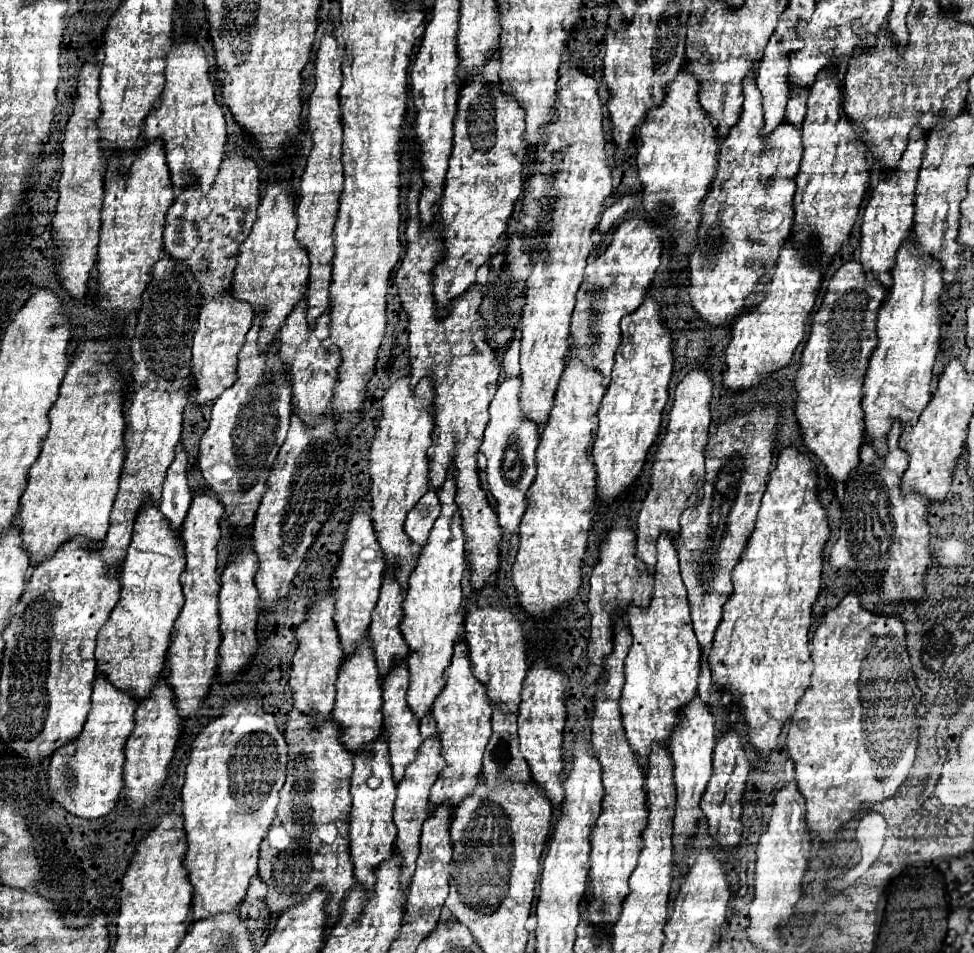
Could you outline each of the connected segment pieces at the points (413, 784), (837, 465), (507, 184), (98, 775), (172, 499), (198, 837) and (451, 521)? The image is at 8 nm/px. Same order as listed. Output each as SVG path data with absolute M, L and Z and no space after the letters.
M437 736L427 738L419 752L417 758L413 760L413 764L407 766L405 770L405 778L399 784L397 790L397 800L395 800L395 826L397 826L397 840L395 840L395 850L397 854L403 858L403 866L401 866L401 890L407 890L415 872L415 860L419 856L419 838L421 838L421 824L425 822L425 816L429 816L429 790L431 786L437 782L437 776L441 774L441 764L443 756L441 756L441 742Z
M857 260L843 264L829 280L823 304L811 324L811 336L803 350L801 368L795 376L795 416L803 444L825 464L833 484L845 482L859 462L865 430L861 388L869 358L877 348L875 322L885 296L885 288L877 280L869 282Z
M495 56L477 82L459 92L453 152L449 158L447 182L441 198L441 224L445 256L433 268L433 296L437 316L447 316L447 306L475 284L477 270L493 256L503 238L517 196L523 190L521 170L525 166L525 110L515 98L501 92L497 78L499 58Z
M101 676L95 680L91 712L83 732L65 748L59 748L49 764L49 794L73 816L103 818L117 804L123 790L123 748L135 726L135 710L137 702L129 694L117 690Z
M179 444L177 446L177 456L173 464L167 470L165 484L163 484L163 498L161 498L161 514L169 520L171 528L177 532L181 530L181 524L185 522L189 504L191 504L191 492L187 486L187 476L185 476L185 464L187 464L187 452Z
M241 698L229 702L223 708L223 714L207 724L195 738L181 792L183 828L187 834L183 866L187 868L189 882L193 886L193 920L203 920L221 912L233 912L245 900L249 882L257 874L261 840L275 818L279 790L285 784L285 768L287 742L277 728L275 718L263 712L259 698Z
M449 472L447 482L439 488L437 496L441 500L441 514L429 534L429 544L423 546L419 554L417 568L409 578L407 598L403 602L403 624L401 634L409 646L407 668L409 668L409 690L407 704L421 722L431 714L435 698L445 688L445 668L451 664L453 646L461 640L463 624L463 588L461 580L467 568L465 562L465 536L461 528L461 512L455 504L455 480Z

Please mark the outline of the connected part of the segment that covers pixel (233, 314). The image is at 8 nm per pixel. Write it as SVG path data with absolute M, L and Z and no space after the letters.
M225 292L221 298L209 300L203 304L197 330L193 336L193 360L191 360L191 376L197 388L197 402L209 404L215 402L217 396L233 380L237 380L237 354L245 344L245 334L249 332L253 322L253 308L247 302L235 300L231 292Z

